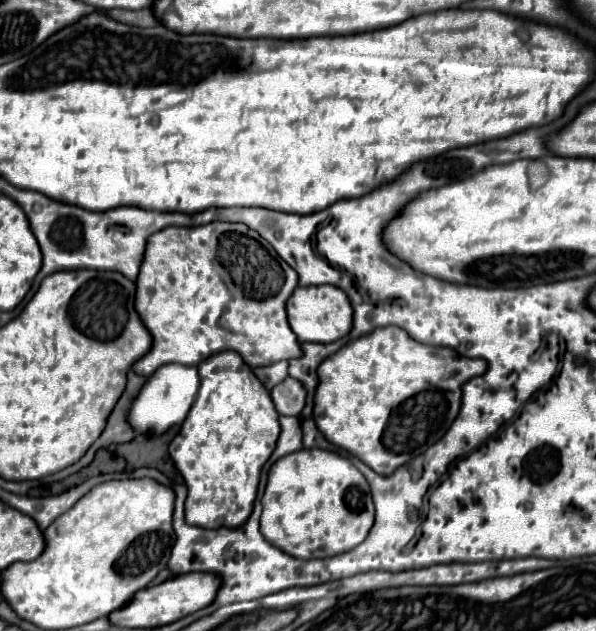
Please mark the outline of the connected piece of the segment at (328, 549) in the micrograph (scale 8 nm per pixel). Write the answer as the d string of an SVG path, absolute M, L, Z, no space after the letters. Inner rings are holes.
M300 449L278 459L262 495L260 533L296 559L324 559L360 545L374 523L374 503L364 475L342 455Z

